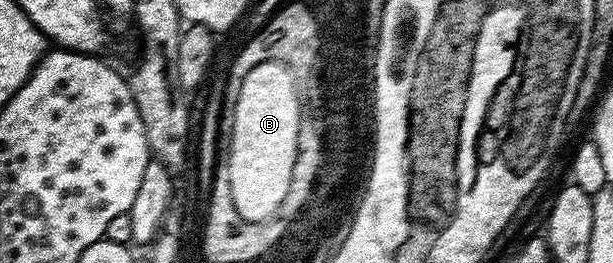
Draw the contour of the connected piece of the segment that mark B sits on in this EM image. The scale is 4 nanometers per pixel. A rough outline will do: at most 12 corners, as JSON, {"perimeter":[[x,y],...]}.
{"perimeter":[[281,62],[237,96],[229,183],[237,212],[278,215],[297,160],[301,101]]}

